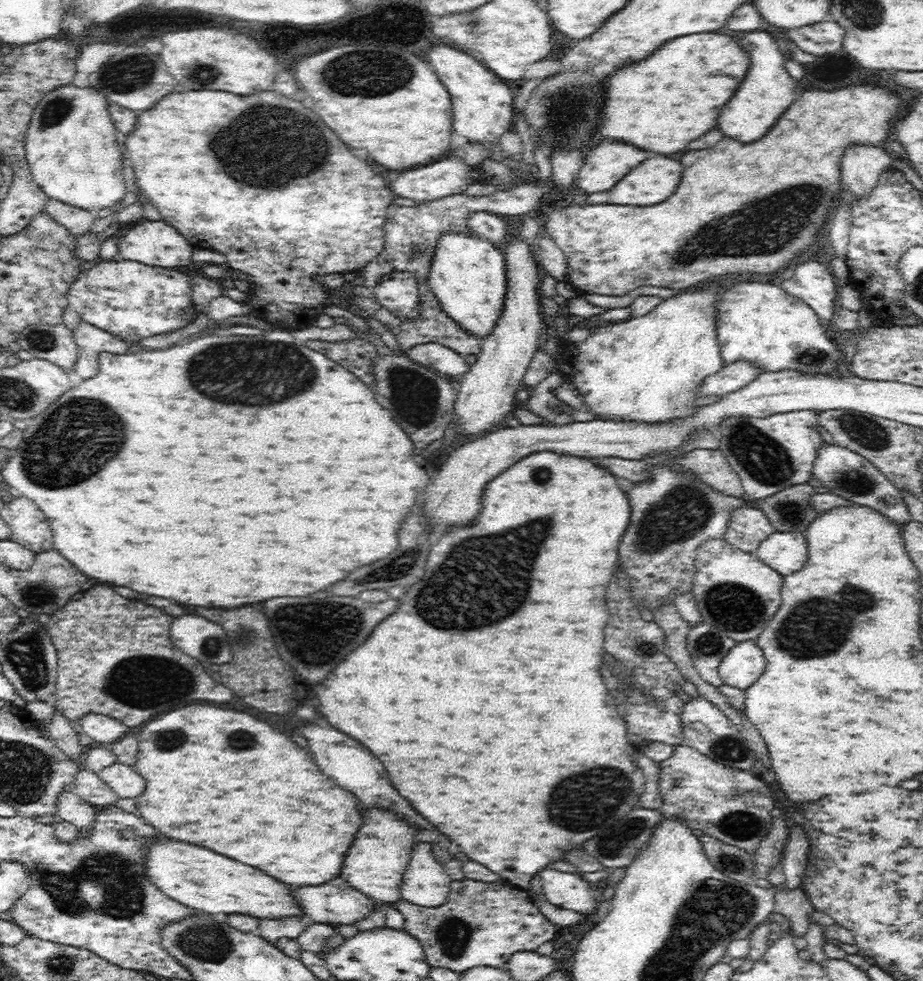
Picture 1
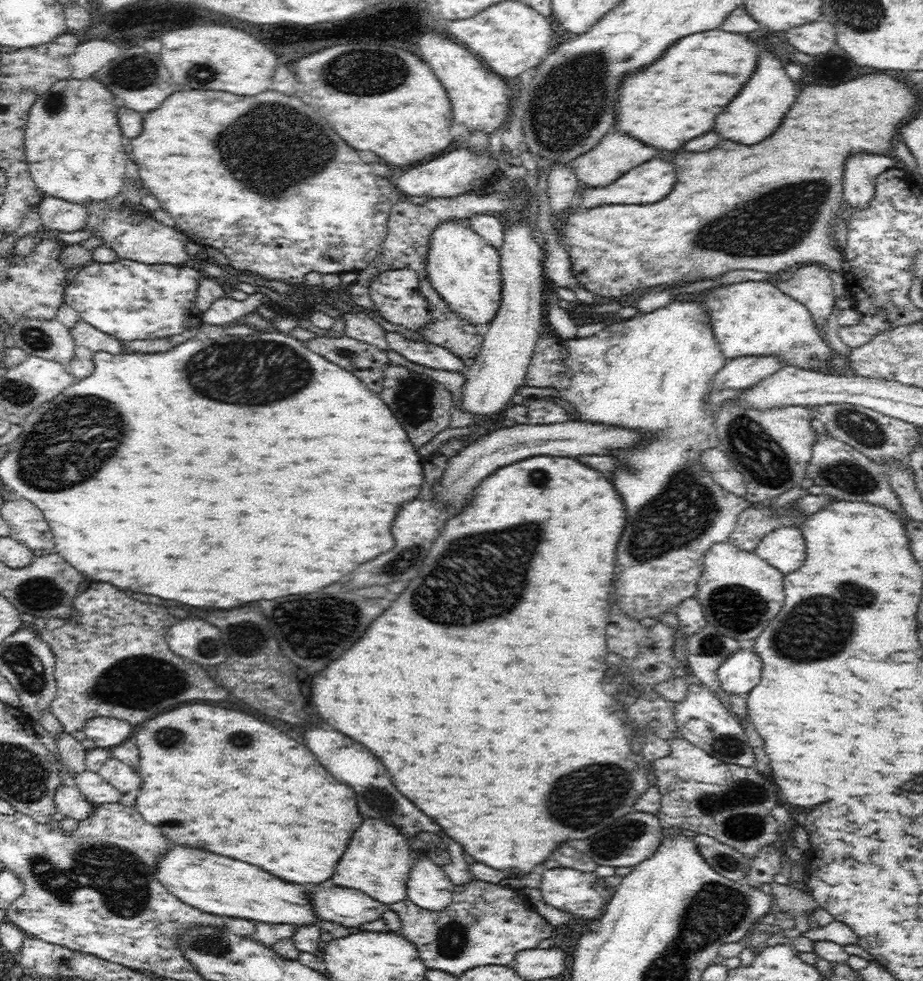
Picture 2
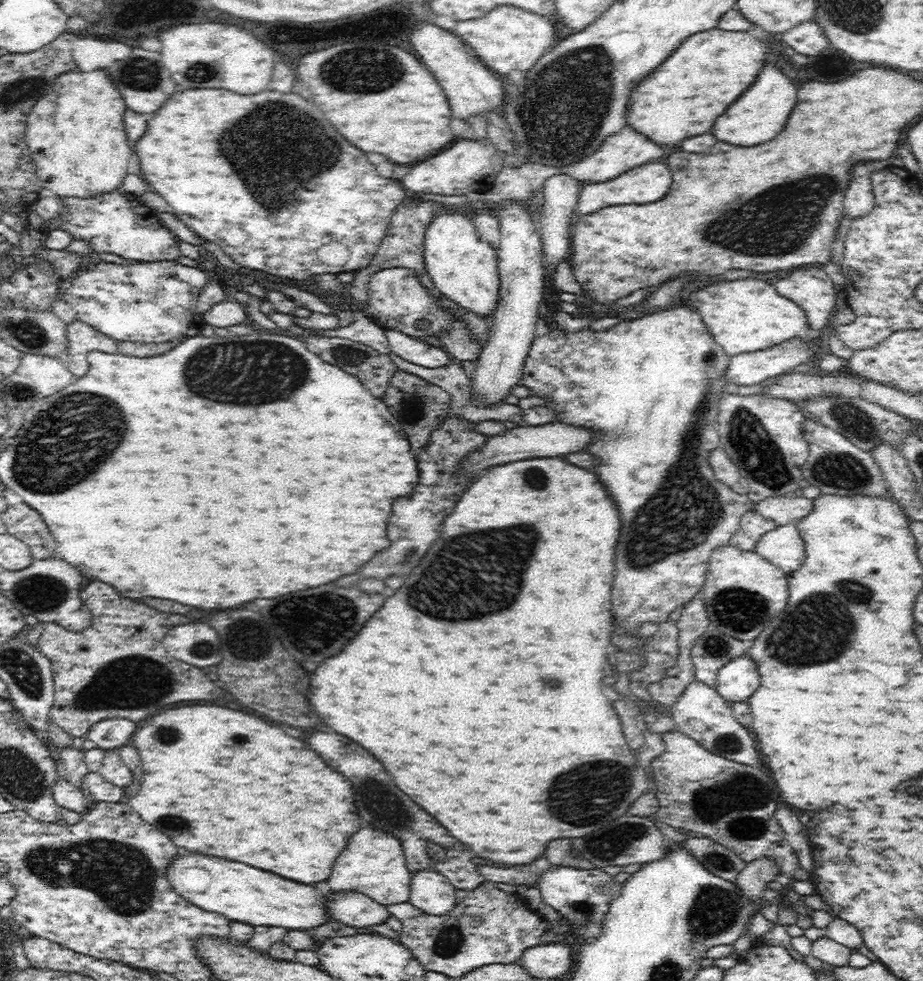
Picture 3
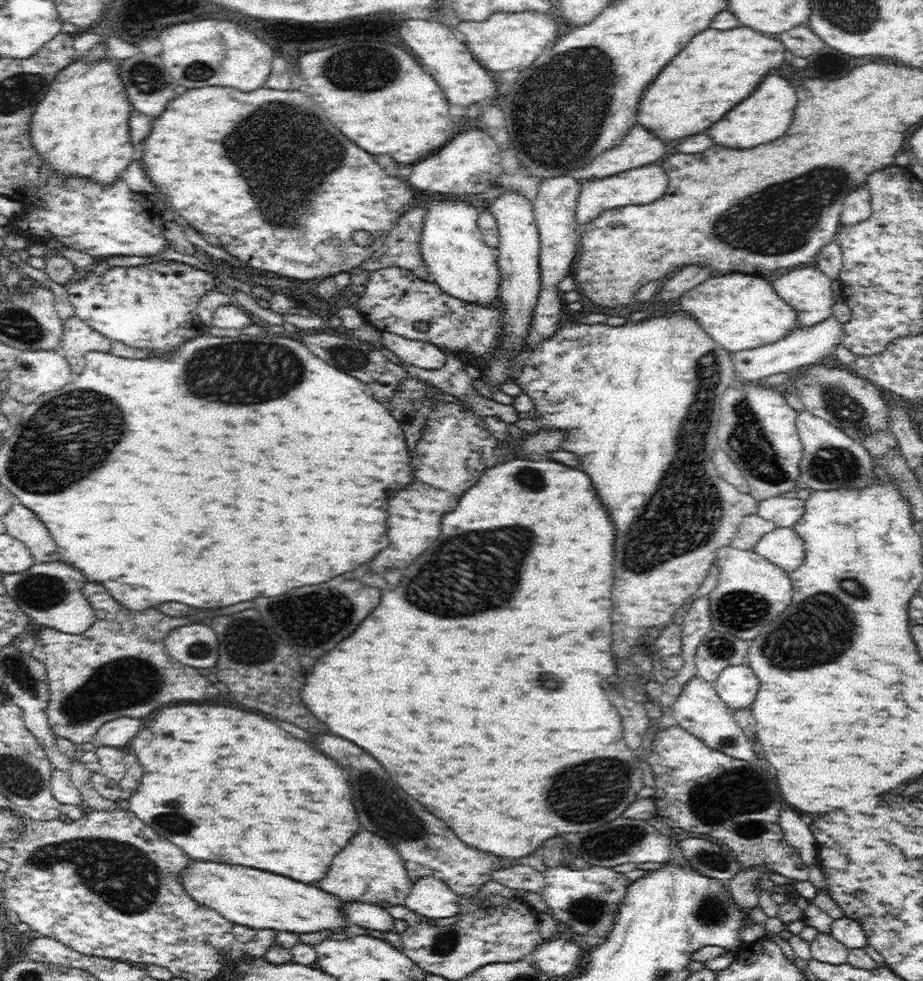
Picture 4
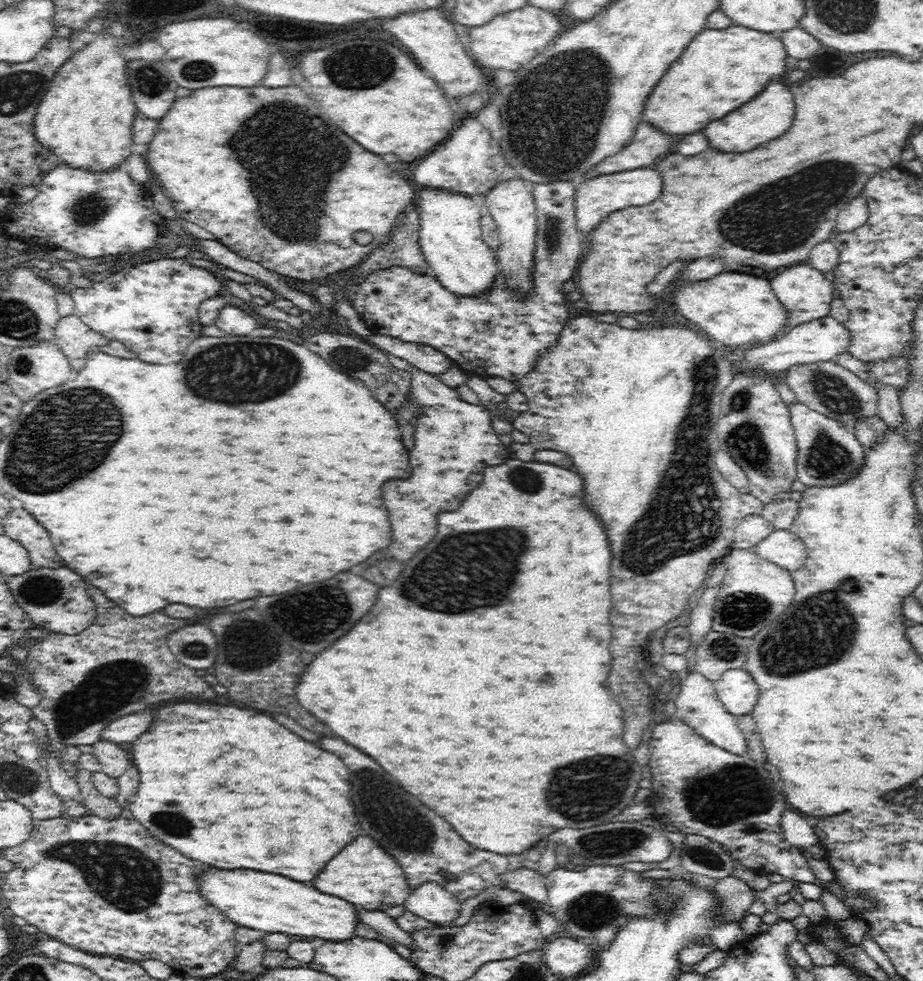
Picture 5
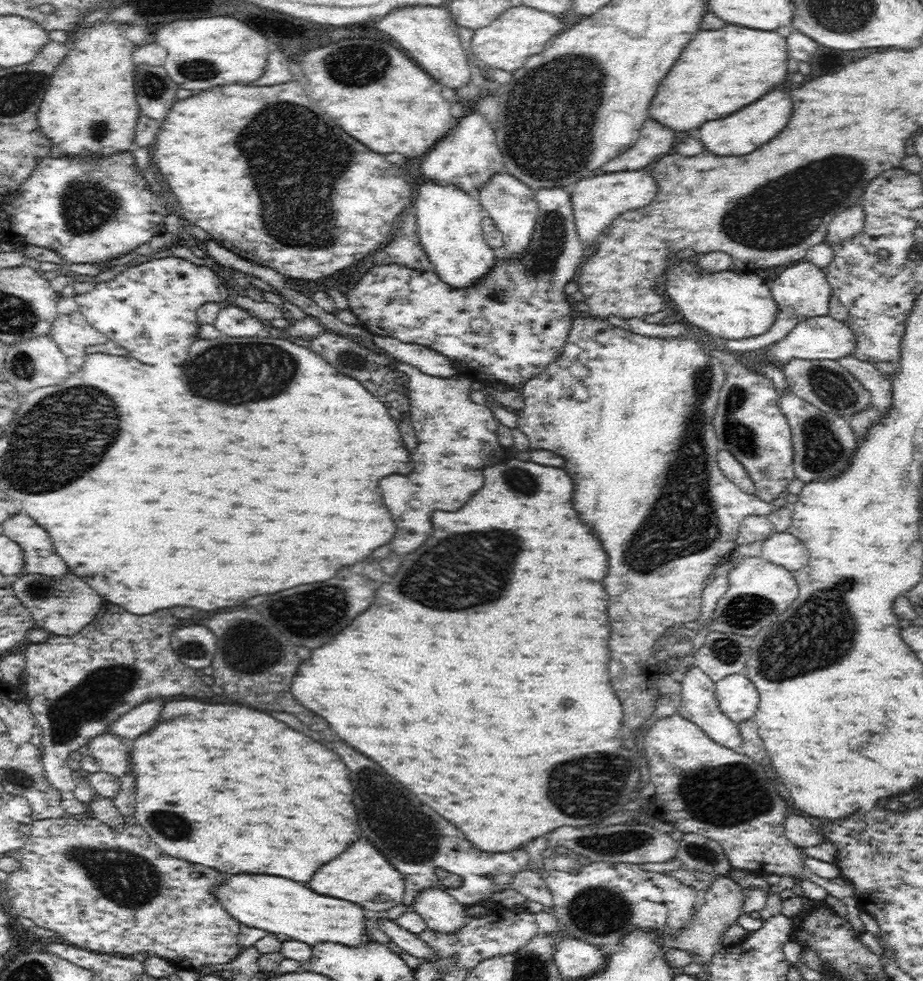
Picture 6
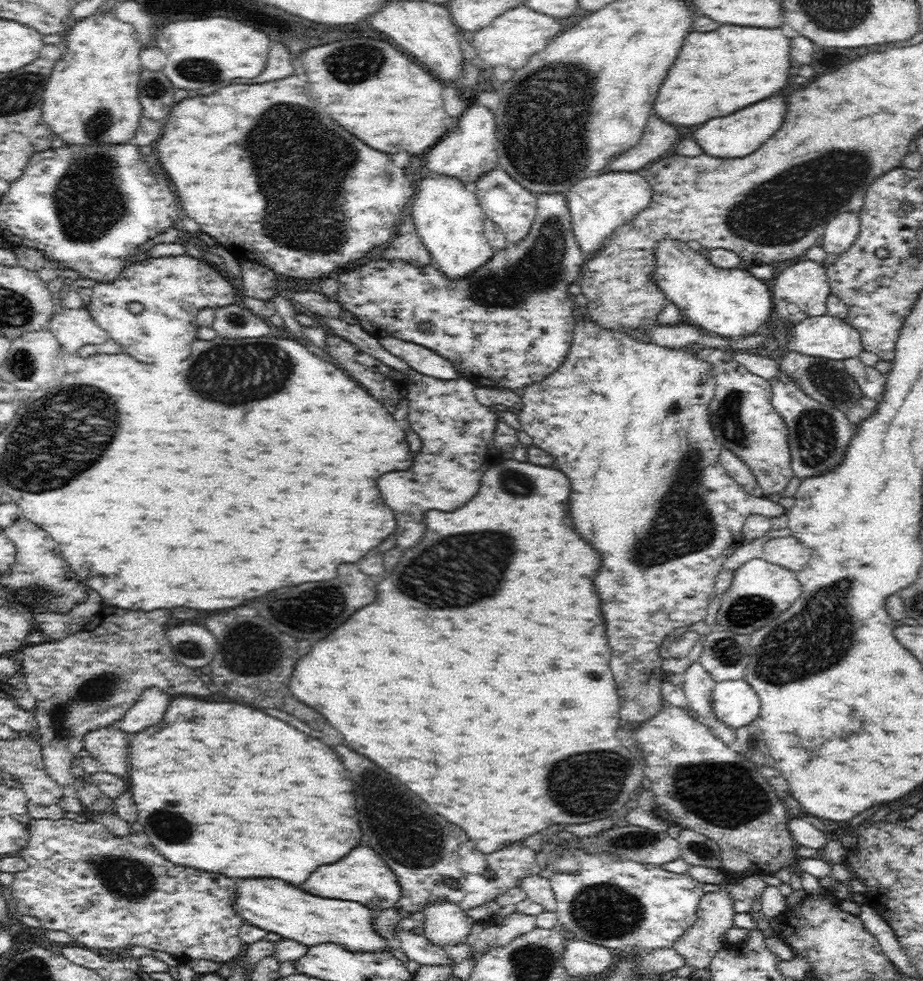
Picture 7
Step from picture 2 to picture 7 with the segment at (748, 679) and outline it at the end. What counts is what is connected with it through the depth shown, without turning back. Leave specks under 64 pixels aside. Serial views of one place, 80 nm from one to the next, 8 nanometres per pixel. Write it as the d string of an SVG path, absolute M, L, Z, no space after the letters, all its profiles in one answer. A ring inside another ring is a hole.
M744 677L716 683L712 691L712 711L728 727L740 728L756 720L761 707L756 691Z

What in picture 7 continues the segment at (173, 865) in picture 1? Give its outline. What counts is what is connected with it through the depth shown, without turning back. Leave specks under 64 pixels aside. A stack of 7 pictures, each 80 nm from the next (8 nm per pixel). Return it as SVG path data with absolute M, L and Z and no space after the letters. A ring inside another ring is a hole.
M270 878L242 880L238 884L234 909L238 909L238 915L244 919L245 923L269 932L276 932L286 939L297 940L307 948L322 942L336 942L352 952L358 952L358 950L391 952L396 946L395 942L389 942L380 937L380 934L374 930L372 916L376 916L377 912L372 914L366 906L352 900L332 900L332 898L326 900L326 898L308 894L302 888L296 888L284 880L270 880Z

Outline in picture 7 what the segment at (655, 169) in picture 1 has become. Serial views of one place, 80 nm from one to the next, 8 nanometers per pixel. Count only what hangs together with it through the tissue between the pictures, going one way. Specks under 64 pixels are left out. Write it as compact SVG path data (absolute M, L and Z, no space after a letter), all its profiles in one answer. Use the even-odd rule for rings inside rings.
M610 172L584 178L566 192L572 230L580 251L599 251L611 234L649 206L652 187L637 172Z

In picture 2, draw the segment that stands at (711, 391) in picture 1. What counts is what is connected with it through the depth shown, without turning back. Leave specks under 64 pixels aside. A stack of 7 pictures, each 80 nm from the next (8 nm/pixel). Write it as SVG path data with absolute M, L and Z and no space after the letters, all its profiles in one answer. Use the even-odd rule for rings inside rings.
M738 356L727 363L714 376L714 391L726 388L745 389L753 387L759 380L773 375L784 365L777 356Z

